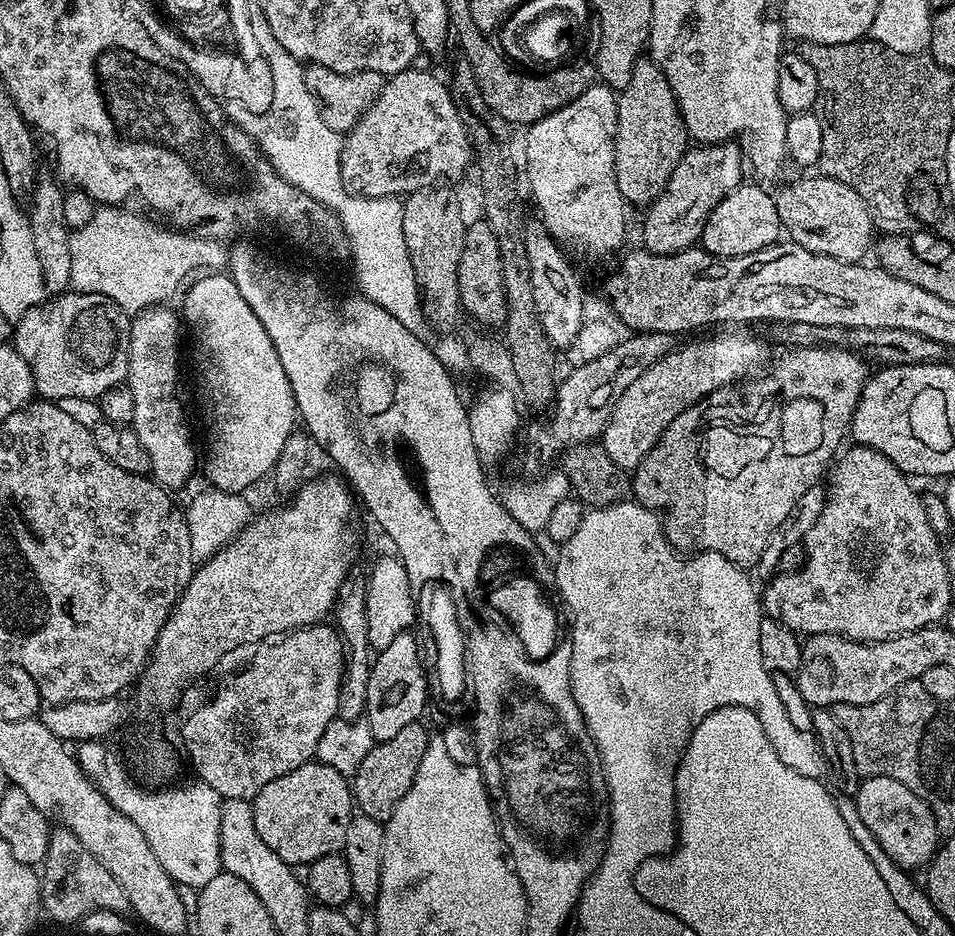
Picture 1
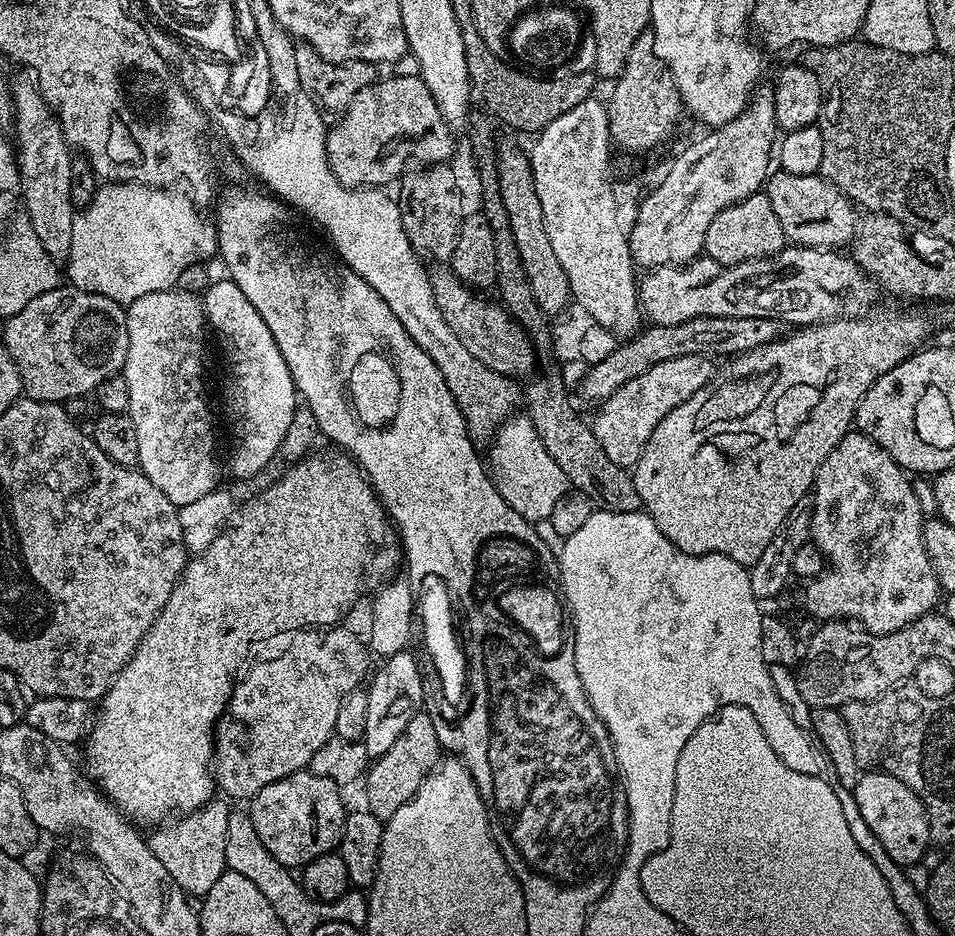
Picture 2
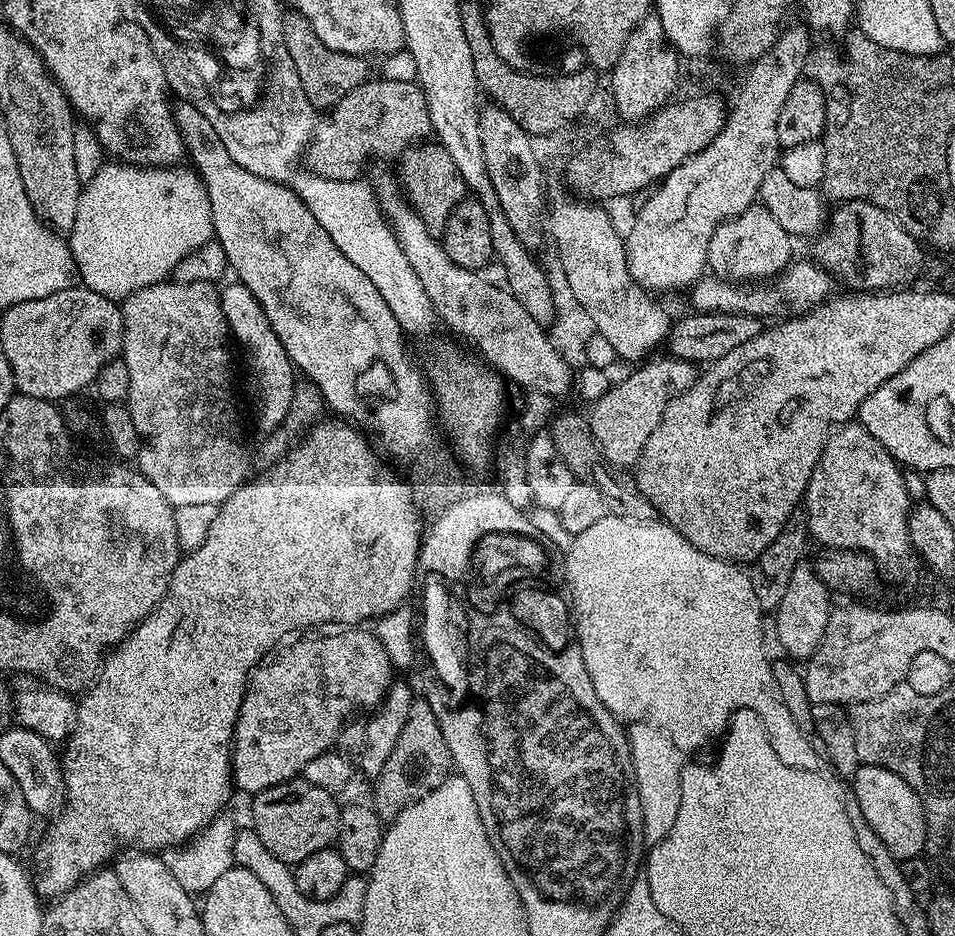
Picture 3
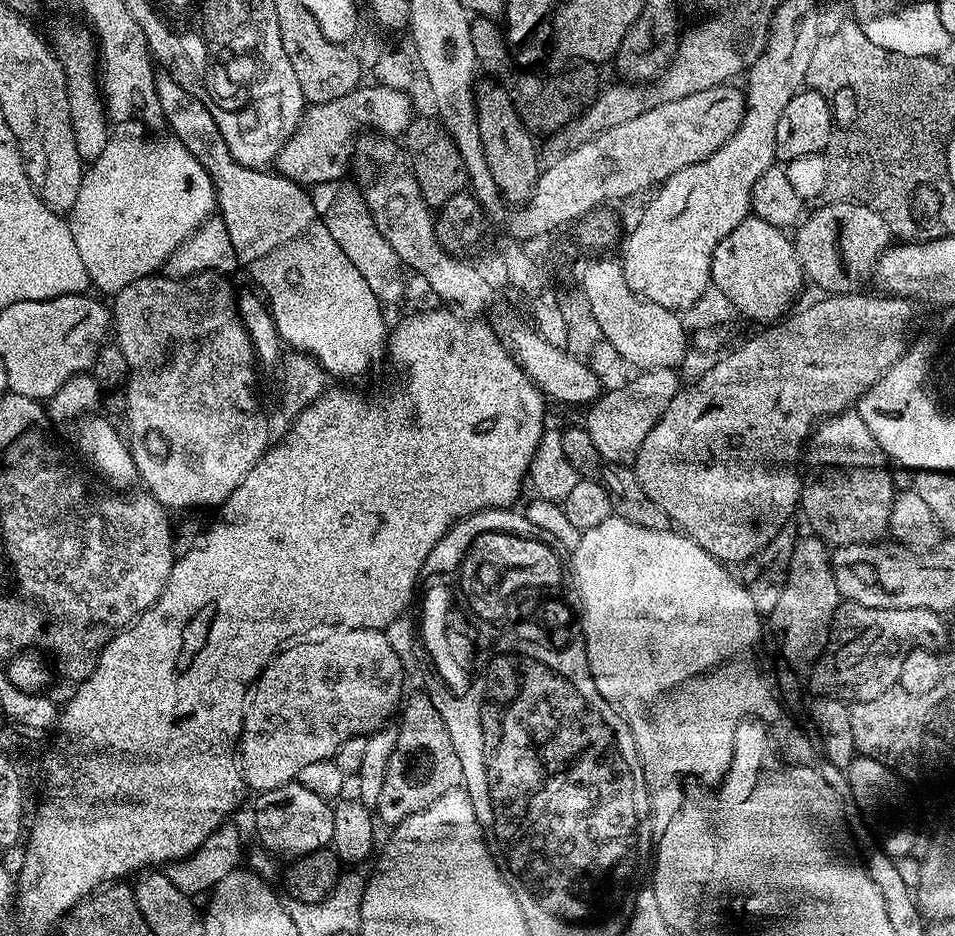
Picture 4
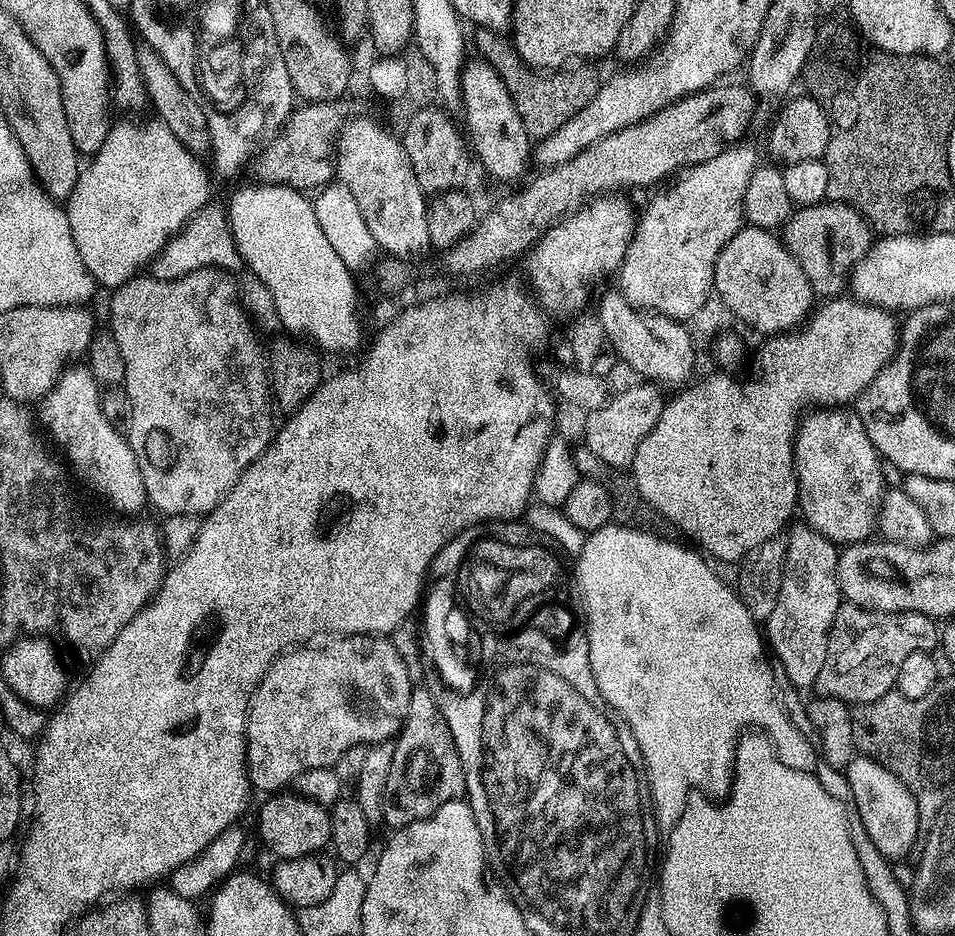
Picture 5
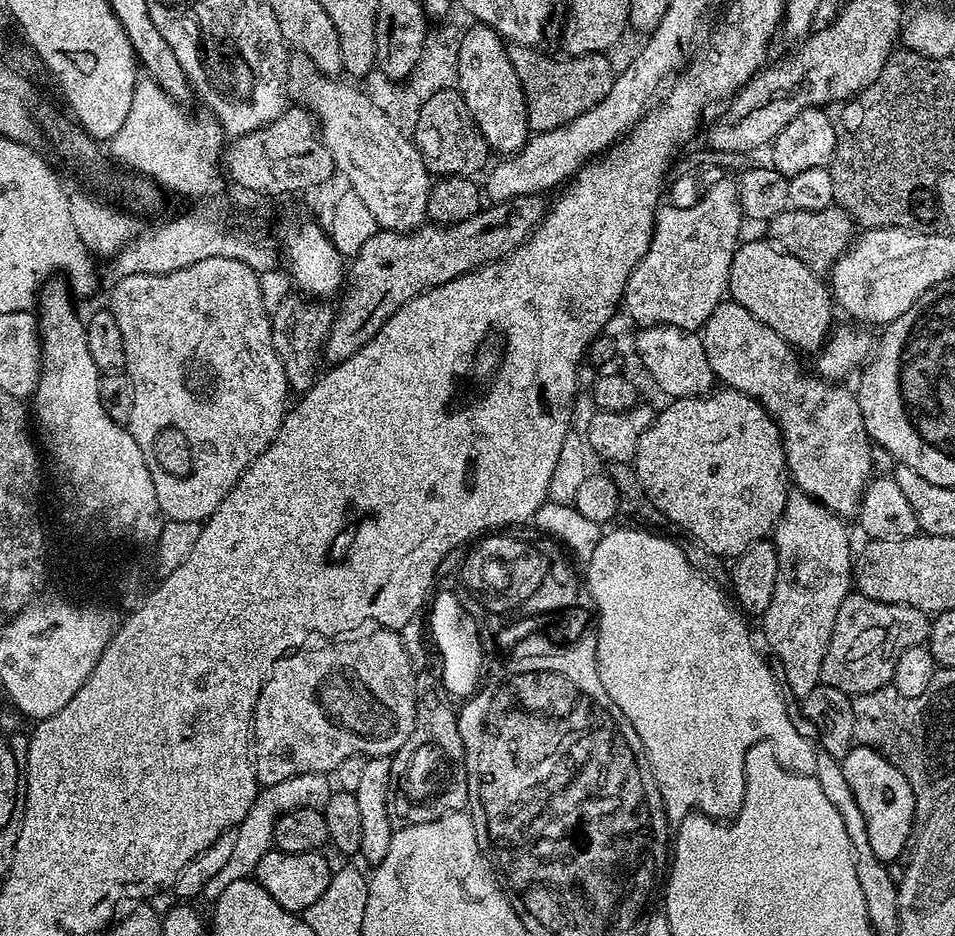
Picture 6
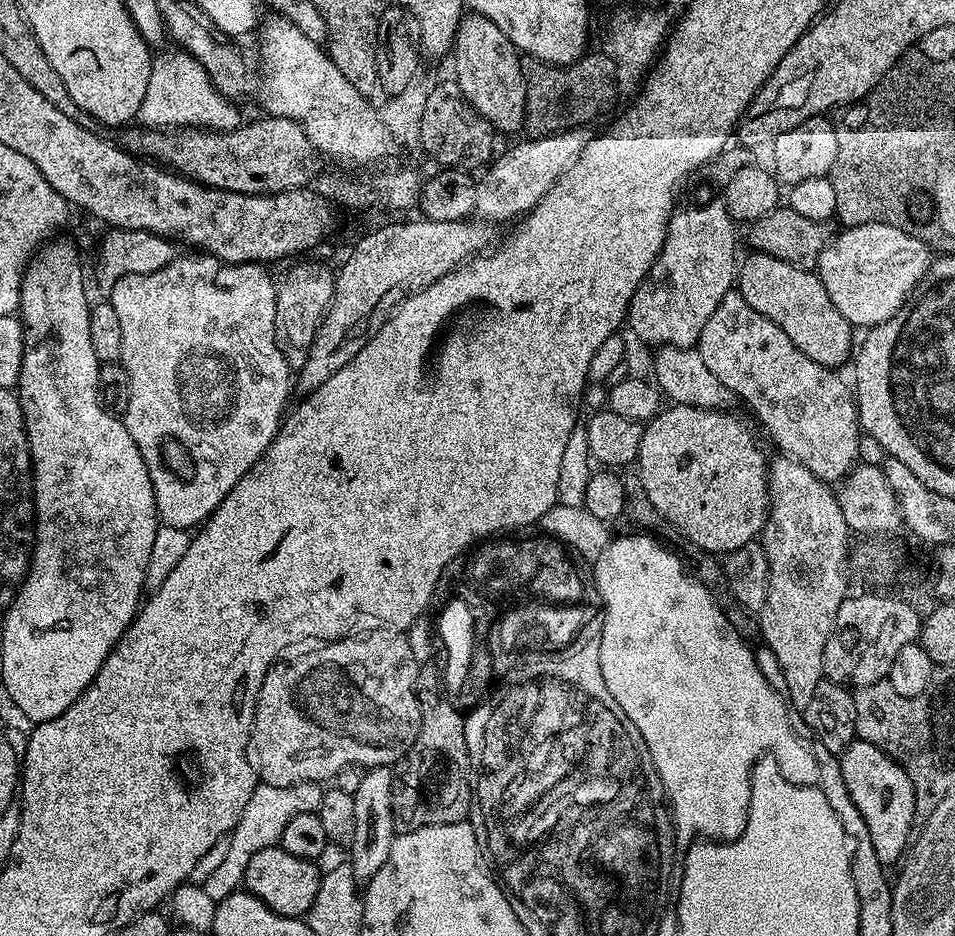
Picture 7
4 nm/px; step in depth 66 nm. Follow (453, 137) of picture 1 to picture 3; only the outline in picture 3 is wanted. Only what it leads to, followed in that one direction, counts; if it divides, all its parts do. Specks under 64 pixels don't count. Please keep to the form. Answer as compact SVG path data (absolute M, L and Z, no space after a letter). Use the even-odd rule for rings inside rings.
M369 78L350 90L327 113L328 120L317 123L306 153L308 171L331 180L358 180L364 160L395 161L409 148L419 145L427 137L424 135L432 132L432 119L424 91L419 83L409 80Z

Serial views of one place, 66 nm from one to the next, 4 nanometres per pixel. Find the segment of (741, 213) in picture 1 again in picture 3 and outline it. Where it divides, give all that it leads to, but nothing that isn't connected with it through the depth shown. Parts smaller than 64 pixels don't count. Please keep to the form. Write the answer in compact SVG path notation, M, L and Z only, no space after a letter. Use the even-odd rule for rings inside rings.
M753 206L742 214L722 222L710 238L708 263L711 275L729 282L764 282L780 275L788 267L792 256L793 237L763 206Z

